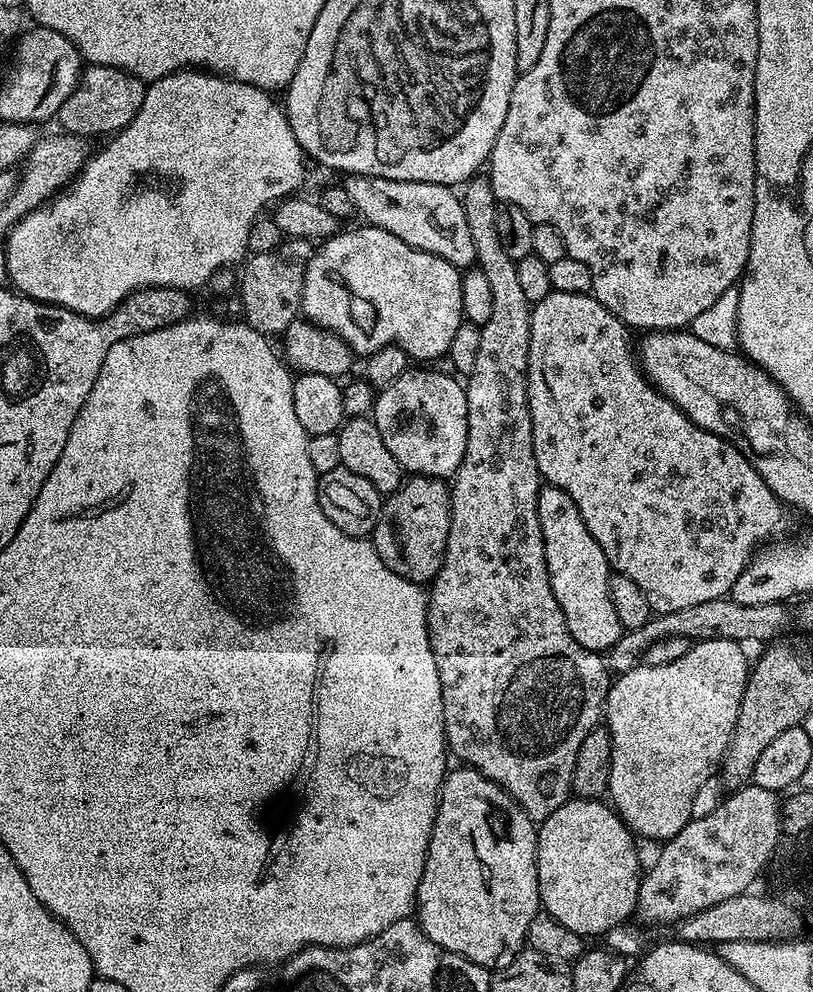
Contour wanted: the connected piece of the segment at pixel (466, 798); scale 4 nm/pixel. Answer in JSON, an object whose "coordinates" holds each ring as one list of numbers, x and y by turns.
{"coordinates":[[467,766,453,767,445,775,444,785,440,788,440,801,436,807,436,817,434,818,434,826,430,834,426,862,422,870,422,882,418,882,418,890,416,891,414,916,420,928,426,934,426,938,430,938,430,942,434,942,438,946,442,946,446,950,450,950,454,954,458,954,483,968,499,970,510,966,510,962,514,962,514,958,520,955,525,947,530,922,542,908,540,891,538,890,538,870,536,869,537,831,538,828,534,821,524,813,524,809,520,807,518,801,503,786,494,783,493,780,487,780,482,773,473,768]]}

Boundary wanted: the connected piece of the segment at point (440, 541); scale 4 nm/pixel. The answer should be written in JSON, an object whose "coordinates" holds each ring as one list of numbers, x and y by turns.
{"coordinates":[[409,475,401,484,400,489,391,493,381,503,380,517,370,533,374,550,378,550,378,558,394,570,402,578,421,586,427,585,438,574,446,554,446,538,450,534,450,518,452,505,450,503,450,488,443,479,434,476]]}

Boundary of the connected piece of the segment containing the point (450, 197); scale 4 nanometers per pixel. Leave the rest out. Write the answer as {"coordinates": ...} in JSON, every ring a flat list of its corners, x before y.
{"coordinates":[[348,174,343,177,342,186,354,202,356,216,364,219,361,221,365,225,390,230,390,234,394,234,394,238,402,238,402,242,406,242,406,246,414,246,419,252,434,254,438,258,450,262,455,268,467,270,476,264,474,238,470,238,470,226,466,223,464,201,457,193,456,196,452,193,455,191,449,185]]}

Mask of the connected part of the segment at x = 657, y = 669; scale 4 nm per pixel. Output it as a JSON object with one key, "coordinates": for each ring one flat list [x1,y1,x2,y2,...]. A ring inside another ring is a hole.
{"coordinates":[[697,640,689,646,682,658,678,658,674,662,666,662,666,666,650,666,640,662,628,672,619,673,611,681,606,701,606,727,612,743,608,796,616,815,628,825,637,837,645,836,648,840,667,842,674,839,682,830,682,826,686,826,689,820,693,819,692,807,695,806,696,799,699,798,700,791,704,788,704,783,711,776,715,777,719,773,720,766,724,763,724,752,728,749,728,743,732,740,734,728,738,722,738,710,742,702,742,694,746,694,750,671,750,656,748,660,748,656,743,650,745,649,734,640]]}

